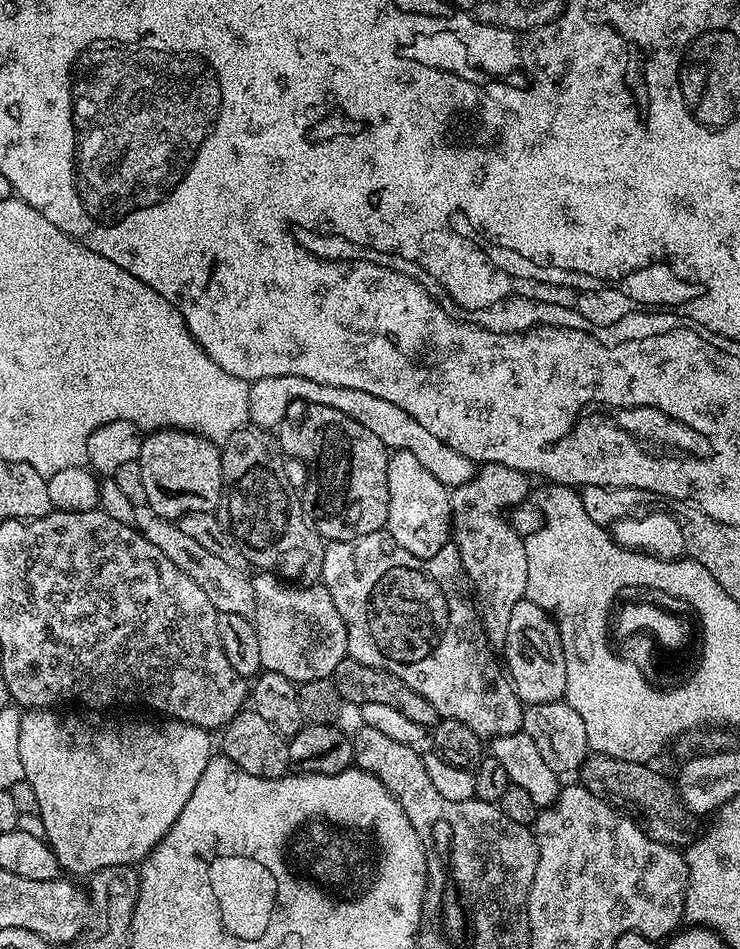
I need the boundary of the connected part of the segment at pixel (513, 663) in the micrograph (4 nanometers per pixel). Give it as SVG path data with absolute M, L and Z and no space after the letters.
M526 598L517 602L510 616L502 660L513 688L525 705L564 700L566 658L560 641L560 631L549 613L543 612L537 604Z

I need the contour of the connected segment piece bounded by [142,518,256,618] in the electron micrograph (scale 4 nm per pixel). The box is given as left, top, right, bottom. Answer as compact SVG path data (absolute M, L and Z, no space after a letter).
M148 518L148 521L142 524L142 531L150 546L158 546L158 550L162 550L162 554L166 554L166 558L170 558L170 562L174 562L174 566L178 566L178 570L186 574L186 578L194 578L194 582L202 586L206 598L210 598L217 612L255 617L254 586L245 573L234 570L217 555L210 554L201 543L197 543L196 539L190 538L185 531L180 530L176 522Z

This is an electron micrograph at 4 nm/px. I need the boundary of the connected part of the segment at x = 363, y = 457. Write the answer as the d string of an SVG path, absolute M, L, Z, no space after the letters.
M305 400L290 402L278 429L280 446L285 457L297 456L308 467L308 485L302 488L302 503L305 513L325 541L357 540L366 534L381 531L388 522L388 457L389 449L374 438L362 422L354 422L342 410L330 406L311 404Z

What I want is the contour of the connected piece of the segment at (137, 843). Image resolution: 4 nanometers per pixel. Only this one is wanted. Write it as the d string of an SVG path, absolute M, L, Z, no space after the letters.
M28 710L21 715L18 730L18 750L22 753L24 779L34 786L34 794L38 794L39 816L46 826L46 839L52 853L58 858L61 869L73 877L91 877L93 872L103 868L123 869L123 864L135 865L152 853L156 843L168 833L170 826L182 814L182 806L190 802L190 794L194 794L194 786L198 786L198 778L202 778L202 770L212 761L214 749L209 729L199 728L181 720L161 719L161 724L123 724L120 720L95 720L92 716L59 716L56 710Z

